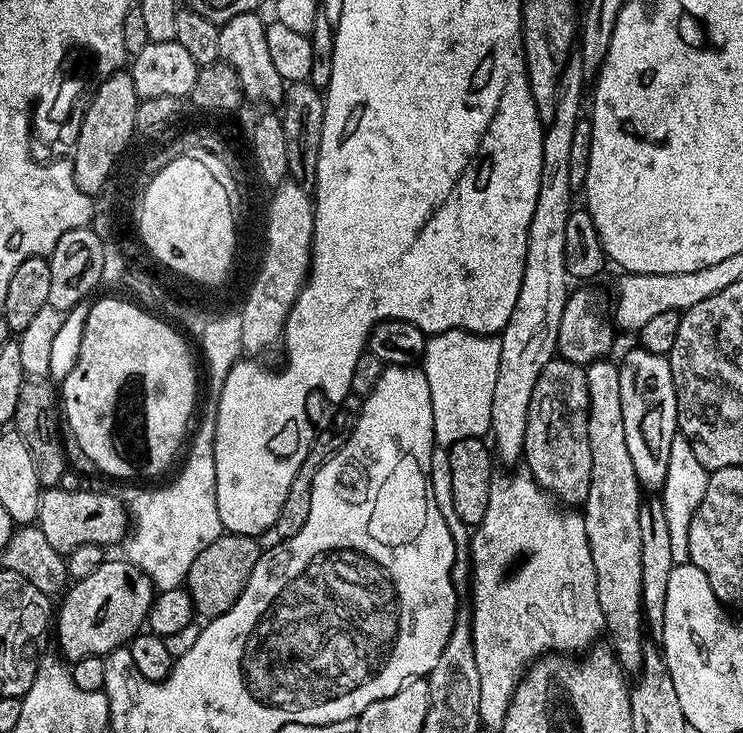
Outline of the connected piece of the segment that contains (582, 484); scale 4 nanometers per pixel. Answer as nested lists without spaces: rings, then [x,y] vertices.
[[[554,358],[545,366],[542,374],[538,374],[534,398],[530,398],[523,463],[528,463],[526,471],[535,478],[540,488],[568,506],[579,505],[588,496],[592,473],[588,437],[589,402],[585,369],[563,358]]]

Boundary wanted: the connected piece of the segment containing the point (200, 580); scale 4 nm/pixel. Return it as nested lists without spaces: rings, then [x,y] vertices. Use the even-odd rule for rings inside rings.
[[[236,532],[221,534],[206,550],[199,552],[188,571],[186,587],[196,616],[205,621],[218,618],[238,602],[246,582],[250,582],[250,574],[258,562],[262,551],[261,541],[255,536],[239,536]]]

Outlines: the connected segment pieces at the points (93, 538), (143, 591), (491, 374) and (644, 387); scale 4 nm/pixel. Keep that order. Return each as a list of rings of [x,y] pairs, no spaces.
[[[57,486],[40,493],[36,524],[46,534],[50,546],[62,553],[74,551],[78,546],[102,544],[111,546],[125,539],[130,532],[130,512],[116,496],[108,492],[75,492],[72,488]]]
[[[105,559],[94,574],[75,581],[63,593],[60,608],[58,604],[54,616],[54,640],[56,636],[63,659],[71,662],[91,656],[107,657],[115,648],[125,647],[145,627],[153,595],[150,578],[140,568],[135,568],[131,560]]]
[[[455,328],[425,339],[422,367],[426,382],[430,382],[437,445],[450,446],[462,438],[484,438],[491,433],[490,405],[494,402],[494,382],[498,382],[498,362],[502,362],[499,335],[480,336]]]
[[[639,346],[633,348],[633,352],[625,354],[624,364],[619,365],[626,450],[630,450],[630,462],[634,462],[634,474],[641,489],[660,490],[670,462],[672,439],[678,435],[672,367],[668,365],[667,356],[656,356]]]

